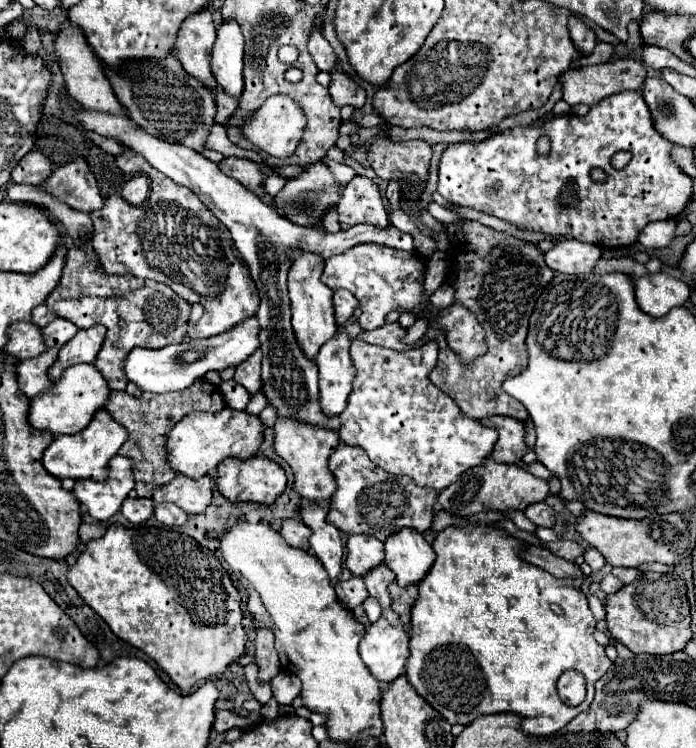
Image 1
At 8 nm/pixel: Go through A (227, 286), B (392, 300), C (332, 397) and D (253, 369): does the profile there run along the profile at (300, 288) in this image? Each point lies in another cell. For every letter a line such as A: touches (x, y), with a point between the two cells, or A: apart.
A: apart
B: touches (322, 281)
C: touches (325, 341)
D: apart

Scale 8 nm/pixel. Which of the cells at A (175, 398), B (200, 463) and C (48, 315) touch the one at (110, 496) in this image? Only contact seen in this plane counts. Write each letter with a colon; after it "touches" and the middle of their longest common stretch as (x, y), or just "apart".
A: touches (132, 467)
B: apart
C: apart

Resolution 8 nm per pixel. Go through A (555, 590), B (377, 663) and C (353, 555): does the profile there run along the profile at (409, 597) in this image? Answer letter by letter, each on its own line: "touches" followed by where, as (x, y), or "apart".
A: touches (416, 597)
B: touches (397, 614)
C: apart

